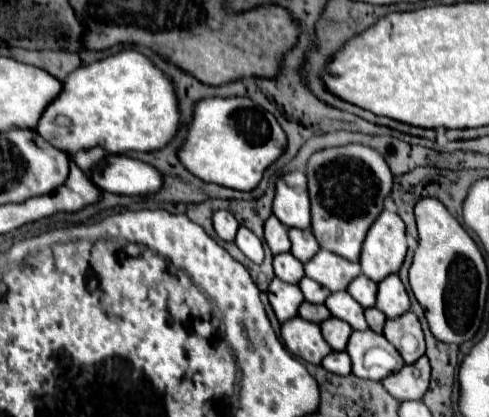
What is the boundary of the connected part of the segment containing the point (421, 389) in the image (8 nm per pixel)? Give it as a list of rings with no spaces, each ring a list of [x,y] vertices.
[[[426,355],[412,365],[404,365],[398,373],[392,373],[382,381],[384,389],[398,401],[404,399],[420,401],[428,391],[428,383],[430,383],[430,363]]]

